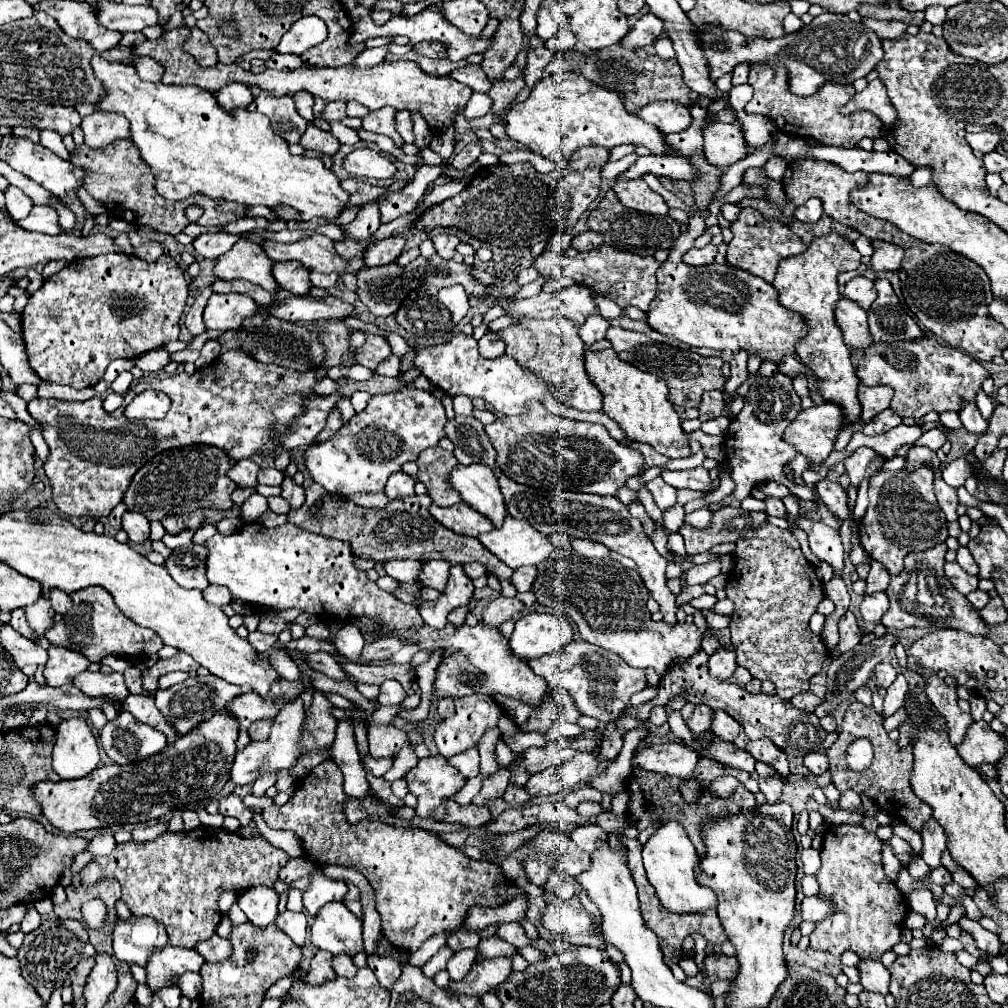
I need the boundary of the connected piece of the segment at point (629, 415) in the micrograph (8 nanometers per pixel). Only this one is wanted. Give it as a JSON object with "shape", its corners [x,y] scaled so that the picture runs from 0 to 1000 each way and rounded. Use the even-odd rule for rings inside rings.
{"shape":[[[581,347],[579,353],[581,369],[585,377],[593,383],[593,387],[599,393],[599,409],[613,419],[613,423],[621,429],[625,437],[641,438],[651,448],[663,452],[663,454],[681,454],[685,452],[683,435],[675,423],[675,415],[669,407],[669,403],[663,397],[663,383],[653,373],[641,371],[635,365],[613,357],[611,349],[605,347]]]}

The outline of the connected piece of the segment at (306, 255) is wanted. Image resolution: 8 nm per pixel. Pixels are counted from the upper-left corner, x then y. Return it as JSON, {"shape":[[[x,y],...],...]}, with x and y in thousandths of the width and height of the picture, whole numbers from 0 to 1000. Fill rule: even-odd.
{"shape":[[[310,232],[304,238],[296,238],[292,242],[274,242],[274,240],[262,240],[262,250],[272,260],[286,260],[294,258],[302,266],[319,270],[319,272],[335,272],[339,274],[345,268],[345,260],[339,258],[331,250],[331,242],[325,234]]]}

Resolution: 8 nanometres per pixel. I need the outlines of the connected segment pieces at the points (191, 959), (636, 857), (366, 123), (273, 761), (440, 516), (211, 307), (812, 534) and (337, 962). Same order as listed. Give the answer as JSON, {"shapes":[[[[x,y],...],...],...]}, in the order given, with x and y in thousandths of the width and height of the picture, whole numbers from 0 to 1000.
{"shapes":[[[[165,938],[163,942],[155,942],[145,958],[147,964],[147,978],[149,982],[157,982],[161,978],[167,978],[167,970],[171,966],[183,966],[183,964],[198,964],[202,956],[202,948],[198,948],[194,942],[187,940],[175,940]]],[[[615,831],[615,833],[617,833],[617,837],[621,837],[621,841],[623,841],[623,857],[625,857],[627,871],[629,871],[629,875],[631,875],[631,879],[633,879],[633,891],[635,891],[637,911],[639,911],[639,915],[649,923],[649,927],[653,929],[655,940],[657,940],[657,944],[659,944],[659,948],[661,948],[663,954],[673,954],[673,946],[675,946],[677,933],[679,933],[683,927],[687,927],[687,925],[696,925],[706,937],[716,937],[716,935],[720,933],[720,927],[718,927],[718,923],[716,923],[716,919],[714,919],[714,913],[712,913],[710,903],[702,903],[702,905],[696,905],[696,907],[669,907],[669,905],[663,905],[663,903],[655,897],[655,893],[653,893],[653,889],[651,889],[647,877],[645,877],[643,871],[641,871],[641,865],[639,865],[639,859],[637,859],[635,841],[633,841],[633,839],[637,839],[637,837],[635,837],[633,833],[625,833],[625,831]]],[[[387,105],[363,113],[359,117],[359,127],[365,129],[365,131],[373,131],[373,133],[387,135],[395,147],[401,143],[399,135],[393,131],[393,109],[387,107]]],[[[292,692],[290,696],[282,698],[276,706],[276,710],[272,712],[272,720],[268,726],[266,734],[260,736],[248,736],[242,744],[238,744],[234,748],[228,772],[232,778],[252,778],[252,774],[262,768],[262,766],[274,766],[278,768],[280,764],[288,764],[294,760],[296,752],[302,748],[302,744],[298,742],[298,730],[300,730],[300,722],[302,722],[302,700],[300,694]]],[[[456,498],[456,500],[450,500],[450,502],[444,502],[444,504],[438,504],[438,502],[433,502],[433,500],[427,500],[427,510],[444,526],[448,528],[454,528],[454,530],[460,530],[460,532],[474,532],[478,528],[484,528],[488,526],[488,518],[478,512],[476,508],[468,506],[464,500]]],[[[210,292],[202,308],[202,323],[216,329],[234,329],[256,308],[260,304],[244,292]]],[[[794,514],[792,520],[802,532],[806,550],[813,556],[819,556],[827,563],[829,571],[835,571],[837,569],[837,544],[835,544],[831,528],[815,518],[800,516],[800,514]]],[[[331,948],[329,960],[331,960],[331,964],[335,968],[341,968],[341,970],[349,970],[355,964],[355,958],[351,956],[349,948]]]]}

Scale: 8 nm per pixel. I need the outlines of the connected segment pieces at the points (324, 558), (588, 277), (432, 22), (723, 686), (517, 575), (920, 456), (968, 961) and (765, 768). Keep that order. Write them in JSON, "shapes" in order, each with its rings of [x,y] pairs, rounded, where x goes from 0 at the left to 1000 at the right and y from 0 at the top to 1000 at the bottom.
{"shapes":[[[[258,518],[242,520],[228,532],[212,530],[206,538],[206,575],[208,579],[218,579],[228,583],[230,593],[238,593],[252,601],[270,601],[276,605],[296,603],[304,609],[319,613],[319,607],[327,617],[349,615],[349,611],[369,611],[383,623],[395,625],[393,633],[371,635],[359,645],[363,657],[381,657],[393,649],[399,641],[409,637],[413,623],[421,621],[417,603],[403,599],[393,591],[377,585],[373,577],[365,573],[361,565],[351,562],[351,552],[347,540],[323,532],[310,530],[290,518],[274,524],[264,524]]],[[[597,242],[593,246],[593,262],[581,262],[581,260],[583,260],[583,252],[575,252],[571,256],[563,256],[562,252],[540,250],[540,252],[530,256],[530,266],[538,274],[546,274],[546,276],[562,274],[562,276],[567,276],[573,282],[579,282],[583,286],[593,288],[597,294],[601,294],[603,298],[609,298],[617,306],[631,304],[637,310],[643,308],[645,300],[649,298],[649,294],[653,290],[651,268],[655,266],[657,260],[653,260],[649,254],[637,256],[637,254],[631,254],[631,252],[625,252],[625,250],[613,250],[613,248],[605,246],[603,242]]],[[[355,6],[349,12],[349,16],[359,16],[359,20],[351,24],[351,30],[349,30],[349,36],[347,36],[347,46],[355,44],[355,42],[363,42],[365,38],[373,38],[373,36],[395,36],[395,34],[399,34],[399,36],[407,38],[409,44],[415,44],[415,42],[437,42],[442,48],[442,54],[444,54],[446,60],[456,60],[456,58],[462,58],[466,54],[478,54],[478,52],[482,52],[488,46],[488,38],[460,36],[460,32],[454,32],[452,26],[448,26],[448,24],[444,24],[444,20],[440,20],[440,12],[437,12],[437,6],[425,6],[423,10],[419,10],[413,16],[389,16],[385,20],[385,24],[381,24],[381,26],[373,26],[367,20],[367,12],[361,10],[359,6]]],[[[694,645],[690,651],[687,651],[681,659],[669,661],[661,671],[655,673],[655,687],[647,694],[647,698],[663,698],[669,690],[679,688],[683,696],[688,698],[702,698],[704,702],[716,702],[726,712],[730,712],[744,734],[752,732],[764,732],[774,744],[778,744],[782,750],[800,750],[804,746],[810,746],[813,738],[819,734],[821,726],[813,720],[813,714],[808,708],[800,708],[790,704],[784,696],[774,694],[770,688],[742,688],[736,681],[726,677],[714,677],[702,669],[703,650]]],[[[520,562],[520,563],[510,565],[506,577],[512,581],[514,587],[524,587],[524,585],[528,585],[528,579],[532,577],[532,571],[534,571],[532,562]]],[[[907,442],[901,452],[899,452],[899,462],[897,462],[897,468],[907,468],[909,464],[925,464],[925,468],[931,468],[937,464],[937,460],[933,458],[933,454],[929,452],[927,446],[923,444],[917,444],[917,442]]],[[[948,944],[948,952],[954,956],[954,958],[958,958],[958,960],[962,960],[962,962],[966,962],[966,958],[970,956],[970,954],[982,954],[986,948],[980,948],[978,952],[976,950],[968,950],[968,948],[964,948],[964,946],[960,946],[960,944]]],[[[751,755],[749,759],[749,765],[754,771],[757,772],[769,770],[774,772],[778,778],[780,778],[782,775],[781,771],[774,769],[767,761],[758,756]]]]}

